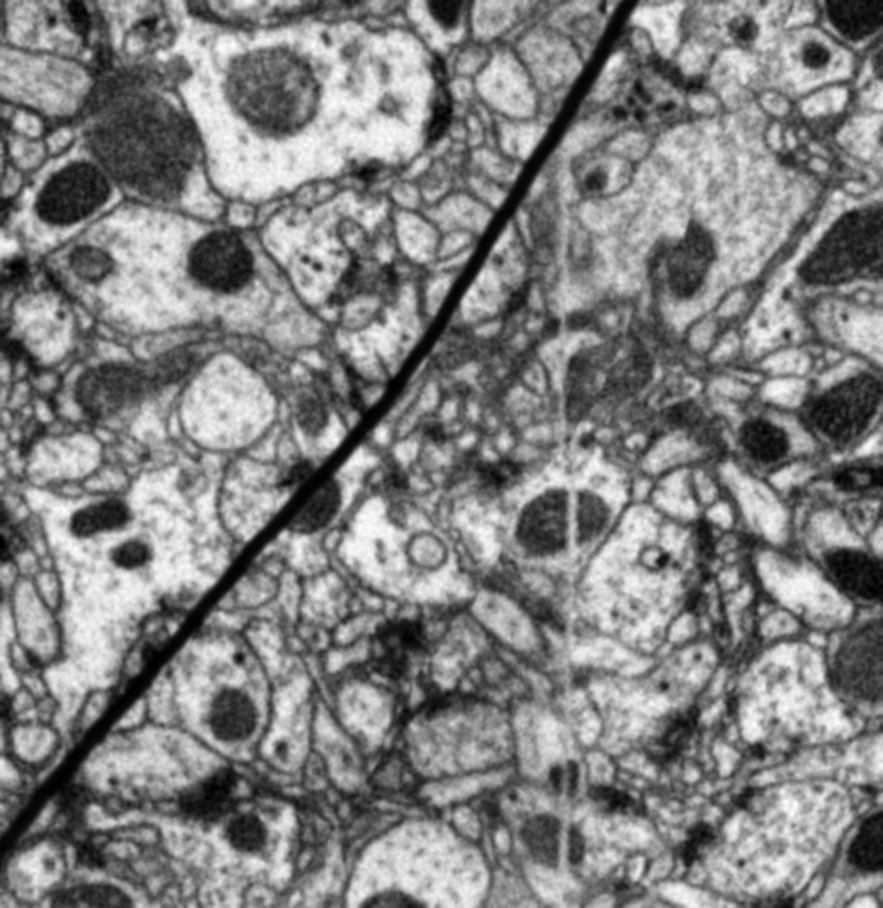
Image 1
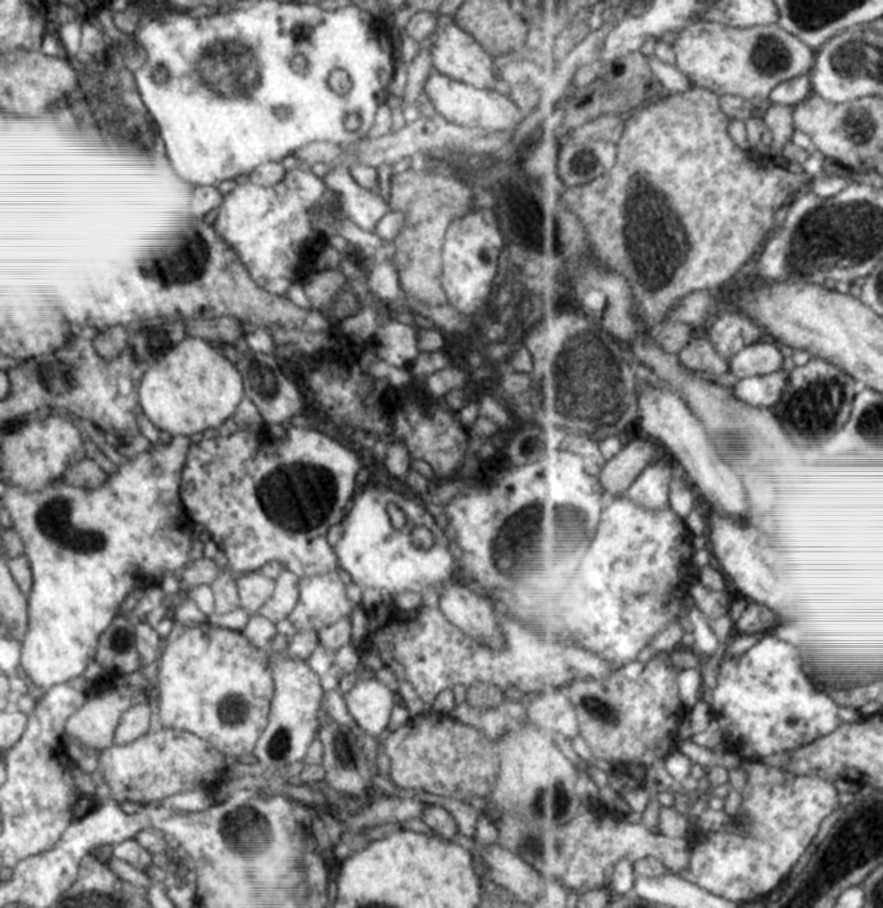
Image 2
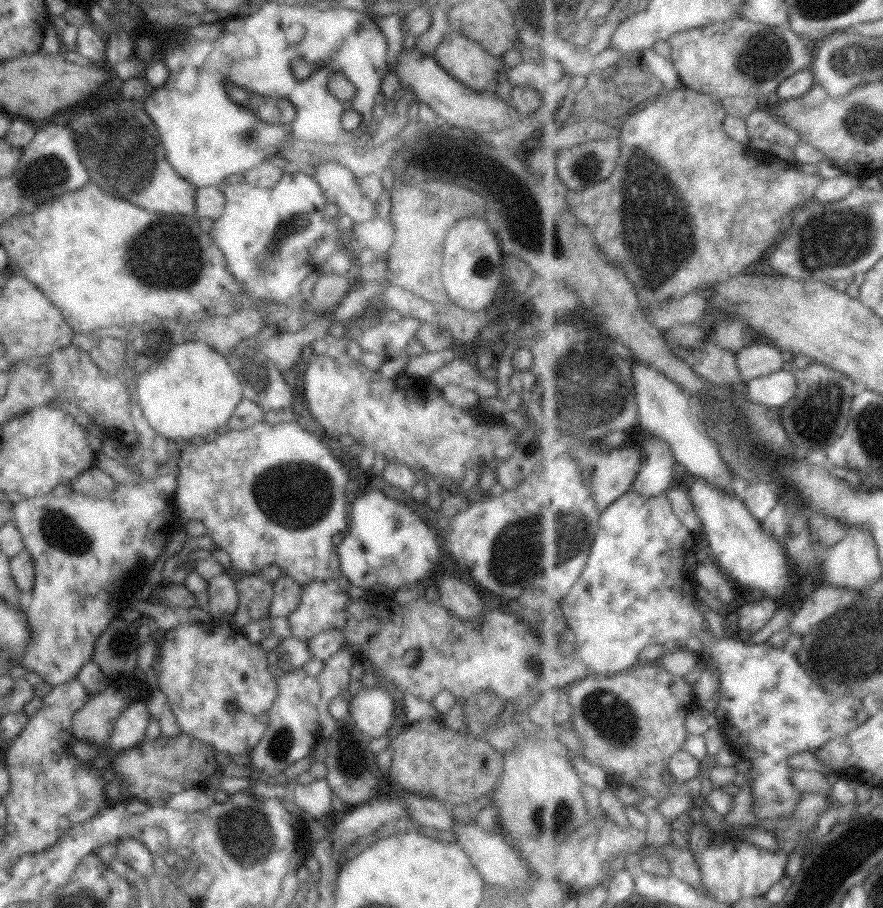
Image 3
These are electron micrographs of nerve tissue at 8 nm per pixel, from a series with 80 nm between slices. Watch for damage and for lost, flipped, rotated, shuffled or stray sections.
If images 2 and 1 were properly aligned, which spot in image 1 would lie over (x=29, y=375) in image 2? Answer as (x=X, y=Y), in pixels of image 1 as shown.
(x=59, y=383)

